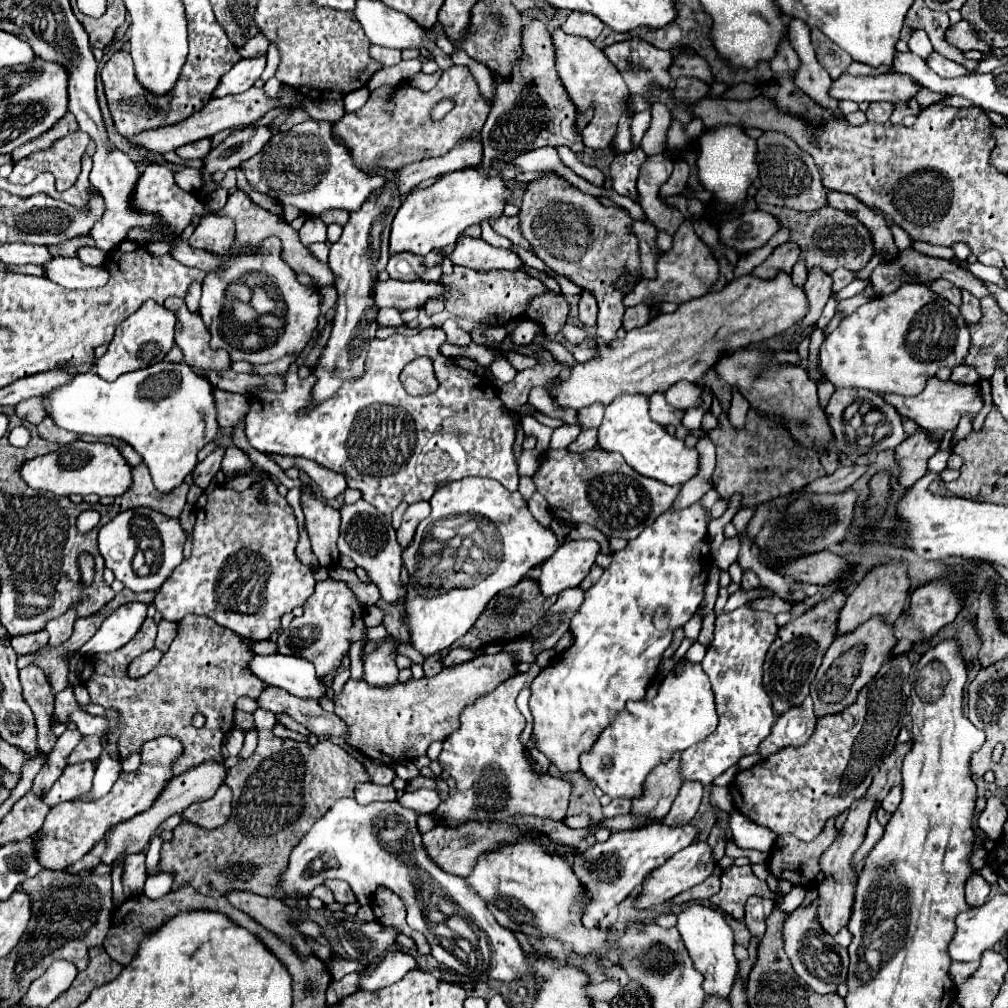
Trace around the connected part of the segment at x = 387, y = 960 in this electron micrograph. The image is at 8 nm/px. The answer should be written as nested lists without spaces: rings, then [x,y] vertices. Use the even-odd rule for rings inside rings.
[[[399,950],[389,952],[373,972],[361,970],[359,978],[359,990],[379,990],[385,986],[395,984],[401,980],[409,970],[415,968],[415,958],[409,954],[403,954]]]

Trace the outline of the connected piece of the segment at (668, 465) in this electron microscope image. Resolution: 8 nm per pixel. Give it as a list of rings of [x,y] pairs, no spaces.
[[[617,396],[617,400],[605,408],[605,418],[599,428],[599,446],[607,452],[623,454],[625,462],[641,476],[655,478],[669,486],[685,484],[699,470],[697,450],[687,448],[683,440],[675,438],[661,424],[651,420],[649,398],[645,396]]]

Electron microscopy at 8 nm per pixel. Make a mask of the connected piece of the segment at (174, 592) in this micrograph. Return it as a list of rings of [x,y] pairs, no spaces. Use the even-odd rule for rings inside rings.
[[[263,480],[251,484],[243,492],[215,486],[211,492],[203,492],[195,506],[197,520],[193,526],[193,552],[157,592],[153,600],[157,612],[171,622],[179,622],[187,614],[209,616],[219,626],[233,630],[241,638],[267,640],[281,626],[281,616],[295,606],[303,606],[315,590],[313,570],[301,564],[295,556],[299,532],[291,504],[279,494],[273,480]]]

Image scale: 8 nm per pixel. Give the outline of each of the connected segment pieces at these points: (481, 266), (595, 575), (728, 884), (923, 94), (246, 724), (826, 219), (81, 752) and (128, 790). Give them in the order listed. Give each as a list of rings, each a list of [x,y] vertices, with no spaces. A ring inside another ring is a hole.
[[[461,234],[461,240],[457,240],[455,250],[449,254],[453,264],[465,266],[471,270],[523,270],[525,266],[521,258],[507,250],[507,248],[495,248],[487,244],[483,238],[471,238]]]
[[[596,564],[591,567],[589,574],[585,579],[579,584],[579,587],[583,590],[589,589],[603,574],[603,569]]]
[[[729,866],[721,874],[721,890],[711,896],[711,904],[733,916],[735,920],[743,920],[743,906],[749,896],[761,896],[767,900],[777,900],[769,886],[759,880],[751,866]]]
[[[921,88],[921,92],[915,96],[915,100],[917,100],[919,106],[921,106],[921,110],[923,110],[925,106],[935,104],[935,100],[941,100],[941,98],[947,98],[947,94],[933,94],[933,92],[927,90],[927,88]]]
[[[235,710],[235,722],[237,722],[237,726],[239,726],[239,730],[241,730],[243,734],[255,728],[253,714],[249,714],[249,712],[243,712],[243,710]]]
[[[759,204],[761,210],[773,214],[779,220],[781,228],[789,228],[791,236],[789,242],[795,242],[801,248],[799,260],[807,264],[807,270],[817,268],[847,268],[847,270],[861,270],[873,256],[873,240],[869,236],[869,230],[857,222],[853,216],[847,212],[835,210],[831,206],[819,208],[817,212],[797,212],[791,208],[781,208],[781,206],[769,206],[769,204]]]
[[[83,736],[83,740],[71,752],[69,764],[85,762],[85,760],[97,760],[103,744],[105,744],[105,740],[99,736]]]
[[[171,736],[153,738],[143,744],[141,768],[133,774],[121,774],[109,794],[91,802],[73,800],[73,802],[53,806],[45,818],[43,828],[39,830],[37,860],[41,860],[41,866],[45,870],[65,870],[73,866],[93,848],[93,844],[97,844],[105,836],[105,832],[111,826],[125,822],[139,812],[145,812],[161,794],[165,784],[173,778],[171,764],[177,756],[181,756],[181,752],[183,752],[183,746],[179,740]]]

